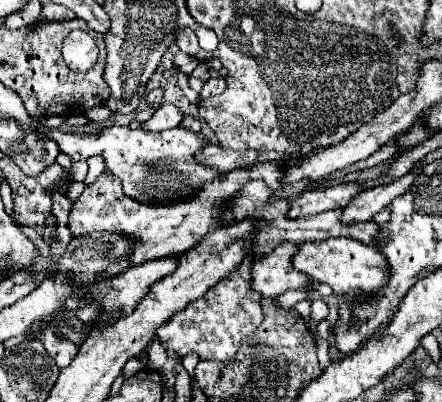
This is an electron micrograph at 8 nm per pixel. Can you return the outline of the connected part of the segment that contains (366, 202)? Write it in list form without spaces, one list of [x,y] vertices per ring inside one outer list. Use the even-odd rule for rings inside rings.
[[[411,170],[409,174],[389,182],[389,184],[379,184],[375,188],[363,190],[359,192],[355,198],[351,198],[351,202],[345,206],[343,210],[343,220],[347,220],[347,224],[351,222],[367,222],[371,220],[381,208],[389,206],[395,198],[407,194],[415,180],[419,178],[417,170]]]

